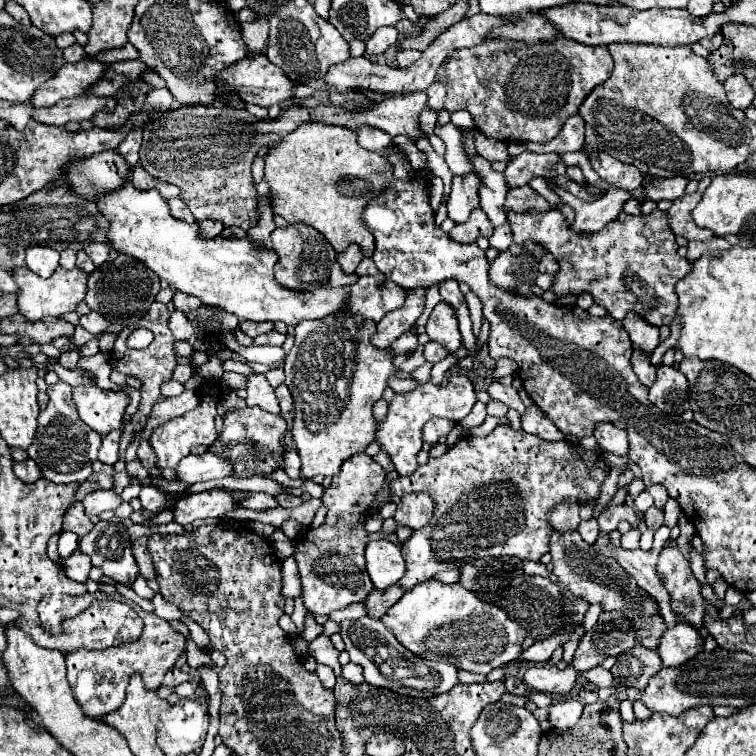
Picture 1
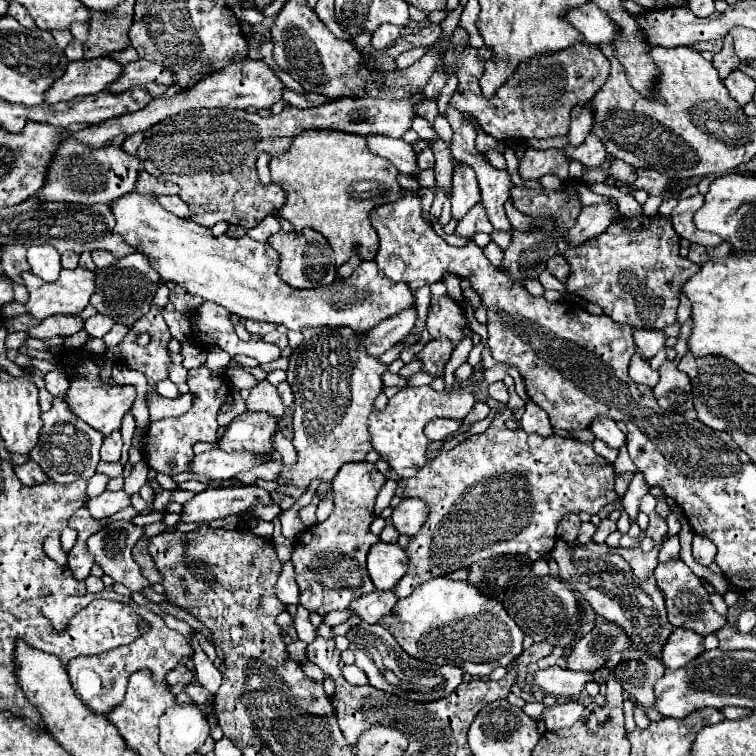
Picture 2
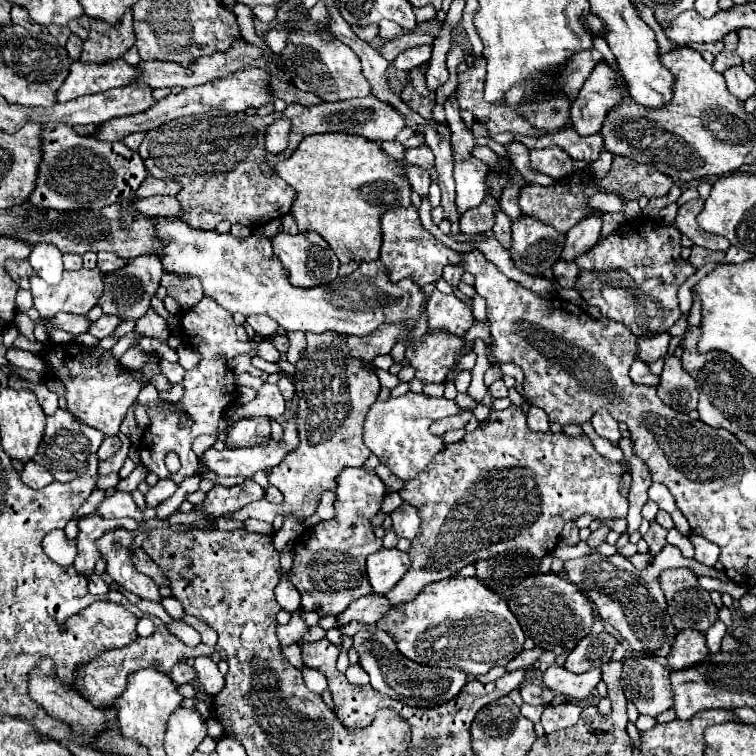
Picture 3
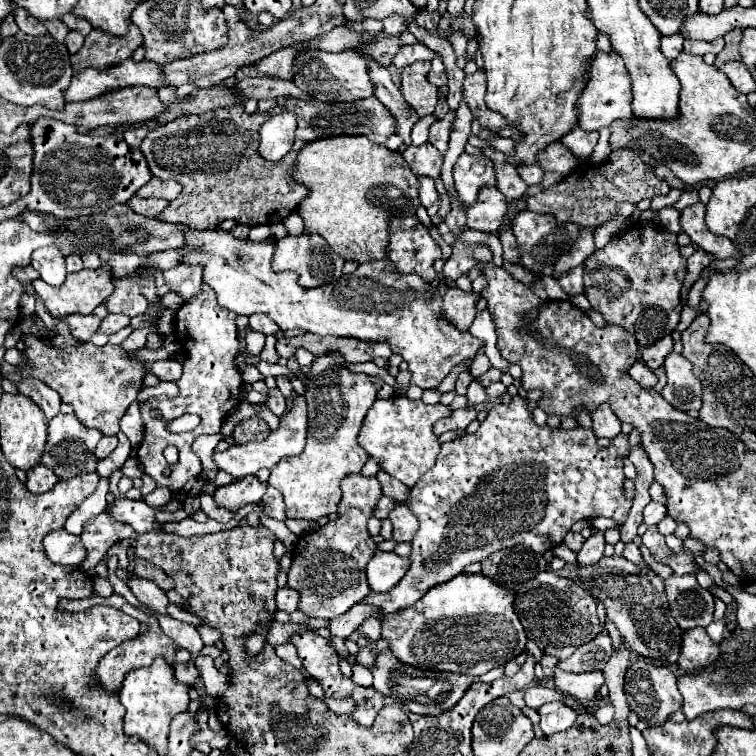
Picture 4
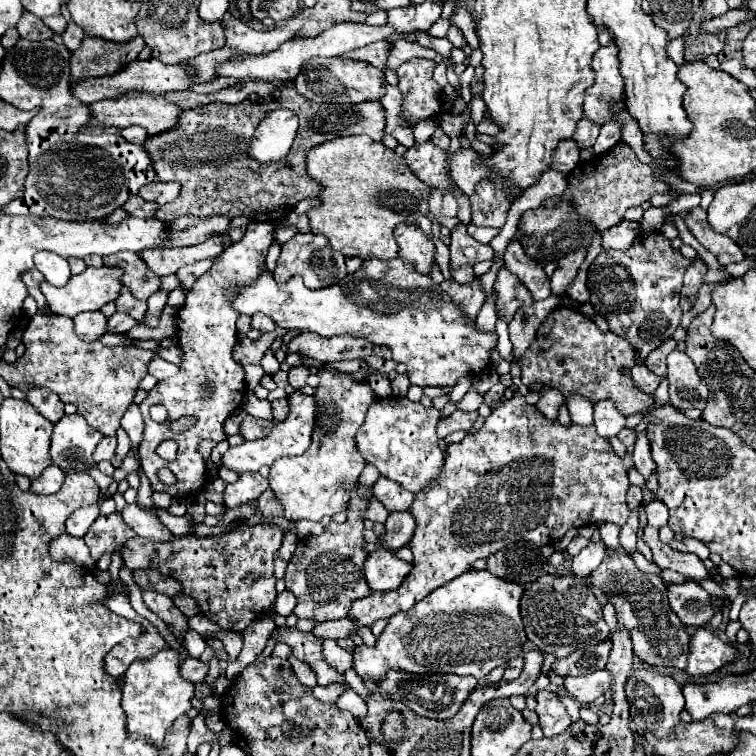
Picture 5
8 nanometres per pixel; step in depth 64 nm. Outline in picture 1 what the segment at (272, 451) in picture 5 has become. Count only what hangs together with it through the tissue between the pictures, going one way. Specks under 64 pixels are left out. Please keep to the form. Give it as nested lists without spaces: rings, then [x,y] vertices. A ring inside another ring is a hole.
[[[204,452],[202,456],[186,456],[184,460],[178,462],[176,482],[194,484],[206,480],[220,480],[230,476],[230,472],[232,472],[232,464],[228,464],[228,460]]]

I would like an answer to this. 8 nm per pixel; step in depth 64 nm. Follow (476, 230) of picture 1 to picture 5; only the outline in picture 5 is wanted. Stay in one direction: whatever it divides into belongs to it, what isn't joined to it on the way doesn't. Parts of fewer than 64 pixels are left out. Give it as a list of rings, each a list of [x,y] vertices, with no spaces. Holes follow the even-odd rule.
[[[482,180],[476,186],[476,192],[470,196],[470,204],[472,204],[472,224],[490,228],[504,226],[510,200],[490,180]]]

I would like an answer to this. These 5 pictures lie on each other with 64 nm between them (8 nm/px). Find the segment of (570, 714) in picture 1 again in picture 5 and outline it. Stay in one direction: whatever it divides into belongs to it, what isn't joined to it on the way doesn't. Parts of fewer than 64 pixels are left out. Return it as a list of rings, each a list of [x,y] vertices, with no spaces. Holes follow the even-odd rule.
[[[540,690],[536,694],[538,698],[538,706],[536,706],[536,714],[540,718],[540,728],[544,732],[544,736],[556,736],[560,732],[564,732],[570,726],[570,714],[564,708],[564,704],[556,698],[556,694],[552,690]]]

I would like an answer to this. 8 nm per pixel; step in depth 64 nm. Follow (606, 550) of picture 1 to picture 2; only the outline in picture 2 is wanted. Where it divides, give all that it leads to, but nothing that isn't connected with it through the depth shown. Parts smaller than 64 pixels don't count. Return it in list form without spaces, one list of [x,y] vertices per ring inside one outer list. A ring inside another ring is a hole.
[[[610,548],[610,554],[620,554],[632,568],[638,580],[648,580],[654,574],[654,568],[658,564],[658,552],[660,548],[652,548],[650,552],[644,552],[640,548],[626,550],[626,548]]]

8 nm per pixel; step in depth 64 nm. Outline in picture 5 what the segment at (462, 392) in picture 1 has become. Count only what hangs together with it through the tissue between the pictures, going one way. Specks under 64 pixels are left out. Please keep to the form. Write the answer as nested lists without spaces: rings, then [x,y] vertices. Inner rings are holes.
[[[378,398],[366,412],[366,420],[356,434],[356,446],[364,460],[374,464],[380,474],[402,484],[410,492],[418,492],[428,480],[440,474],[442,450],[436,436],[440,416],[442,412],[438,408],[424,408],[420,402],[410,402],[408,398]]]

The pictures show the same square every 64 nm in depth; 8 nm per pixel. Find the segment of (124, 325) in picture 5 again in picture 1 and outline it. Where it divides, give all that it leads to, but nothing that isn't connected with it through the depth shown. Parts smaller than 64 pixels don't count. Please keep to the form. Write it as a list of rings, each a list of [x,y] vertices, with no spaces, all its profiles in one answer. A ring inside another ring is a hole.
[[[90,312],[86,316],[80,316],[80,326],[92,334],[102,334],[108,326],[108,320],[104,316],[100,316],[98,312]]]

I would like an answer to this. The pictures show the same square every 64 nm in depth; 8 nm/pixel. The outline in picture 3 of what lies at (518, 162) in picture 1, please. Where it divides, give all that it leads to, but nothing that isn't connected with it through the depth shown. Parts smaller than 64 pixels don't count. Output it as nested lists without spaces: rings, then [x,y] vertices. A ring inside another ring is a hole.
[[[550,146],[544,150],[530,150],[530,168],[534,172],[548,174],[556,180],[568,176],[574,170],[572,164],[574,160],[558,146]]]

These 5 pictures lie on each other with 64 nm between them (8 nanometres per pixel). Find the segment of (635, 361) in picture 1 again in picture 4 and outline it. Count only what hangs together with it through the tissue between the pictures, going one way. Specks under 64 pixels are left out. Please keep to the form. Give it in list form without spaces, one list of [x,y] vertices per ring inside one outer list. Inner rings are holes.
[[[640,360],[630,368],[630,376],[632,376],[640,386],[644,386],[644,388],[654,388],[656,382],[658,382],[658,378],[654,376],[654,372],[652,372],[644,362],[640,362]]]

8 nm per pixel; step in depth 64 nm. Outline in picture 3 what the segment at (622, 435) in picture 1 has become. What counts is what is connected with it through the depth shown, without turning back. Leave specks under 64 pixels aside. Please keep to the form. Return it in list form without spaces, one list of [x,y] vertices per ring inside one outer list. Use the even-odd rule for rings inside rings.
[[[598,410],[592,416],[592,426],[594,426],[594,430],[596,430],[598,436],[610,440],[612,444],[618,444],[622,440],[622,434],[618,430],[618,422],[606,410]]]

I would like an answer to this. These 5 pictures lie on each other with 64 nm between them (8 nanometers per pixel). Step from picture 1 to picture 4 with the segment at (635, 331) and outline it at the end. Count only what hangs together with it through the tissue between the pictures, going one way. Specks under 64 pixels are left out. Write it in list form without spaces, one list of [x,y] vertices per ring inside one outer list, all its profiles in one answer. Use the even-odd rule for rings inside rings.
[[[664,336],[664,338],[656,340],[654,344],[644,346],[644,348],[642,348],[642,354],[640,354],[642,360],[644,360],[644,364],[646,364],[650,370],[662,366],[666,354],[672,352],[672,344],[674,344],[672,338],[670,338],[670,336]]]

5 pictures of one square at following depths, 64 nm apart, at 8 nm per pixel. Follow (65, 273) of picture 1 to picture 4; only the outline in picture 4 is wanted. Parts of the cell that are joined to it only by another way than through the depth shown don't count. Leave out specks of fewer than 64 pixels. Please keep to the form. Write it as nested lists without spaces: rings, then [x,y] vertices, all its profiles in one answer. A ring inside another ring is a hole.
[[[100,266],[96,270],[80,270],[68,274],[66,282],[58,288],[46,284],[44,280],[34,280],[32,286],[36,296],[44,302],[46,310],[60,318],[64,314],[92,314],[92,310],[102,304],[112,292],[112,274],[108,268]]]

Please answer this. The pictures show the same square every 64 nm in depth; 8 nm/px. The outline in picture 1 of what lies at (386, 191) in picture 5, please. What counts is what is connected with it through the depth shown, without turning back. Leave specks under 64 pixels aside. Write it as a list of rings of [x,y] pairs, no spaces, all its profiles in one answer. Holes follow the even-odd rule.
[[[322,122],[300,124],[294,132],[288,132],[282,140],[278,140],[266,154],[266,170],[264,170],[264,182],[270,186],[272,192],[274,214],[280,214],[288,224],[296,222],[310,224],[312,228],[316,228],[320,234],[326,236],[326,240],[334,246],[336,252],[346,250],[350,244],[358,244],[364,256],[372,256],[374,236],[362,222],[362,210],[364,204],[368,204],[368,200],[372,200],[374,194],[380,192],[380,188],[384,188],[388,176],[392,176],[392,166],[388,164],[388,160],[384,160],[376,152],[362,148],[352,130]]]

